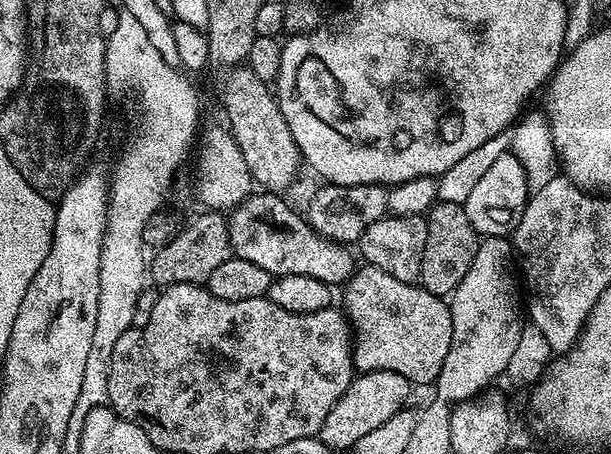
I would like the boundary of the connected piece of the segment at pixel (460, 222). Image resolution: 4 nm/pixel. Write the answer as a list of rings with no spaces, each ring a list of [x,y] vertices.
[[[438,201],[430,206],[425,218],[428,239],[424,242],[420,284],[432,295],[446,299],[451,296],[468,272],[480,244],[480,235],[472,227],[472,223],[468,223],[465,208],[456,203]]]

